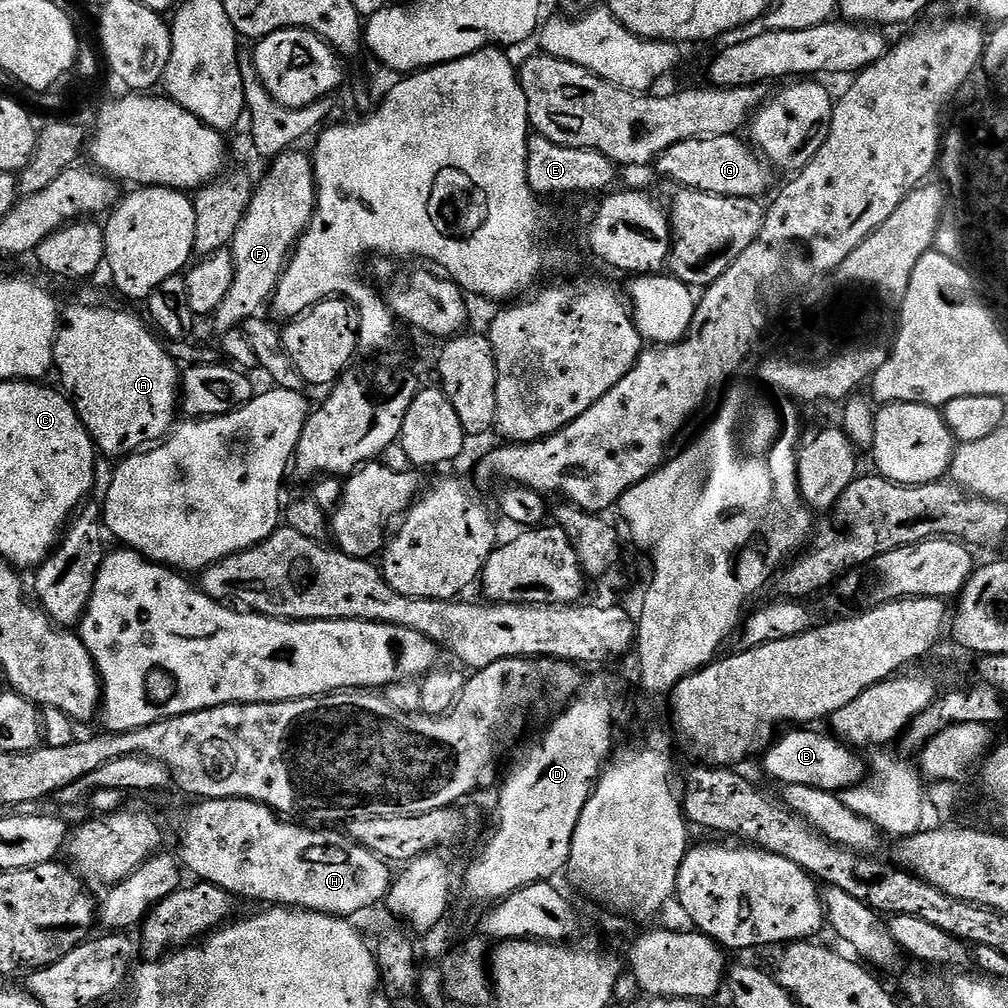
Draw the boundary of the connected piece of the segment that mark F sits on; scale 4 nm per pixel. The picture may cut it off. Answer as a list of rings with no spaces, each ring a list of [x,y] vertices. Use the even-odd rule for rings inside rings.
[[[300,150],[283,152],[271,161],[268,177],[261,184],[259,181],[258,190],[253,191],[248,213],[238,226],[238,234],[234,234],[230,245],[234,282],[230,282],[230,294],[214,313],[221,333],[239,329],[244,321],[261,315],[260,307],[271,301],[296,243],[312,222],[316,212],[316,168],[307,151],[296,151]]]

